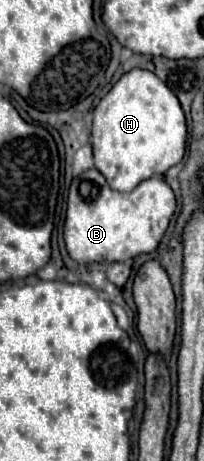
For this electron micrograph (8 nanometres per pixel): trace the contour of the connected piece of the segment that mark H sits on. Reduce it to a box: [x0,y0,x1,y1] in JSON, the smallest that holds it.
[91,68,187,192]

